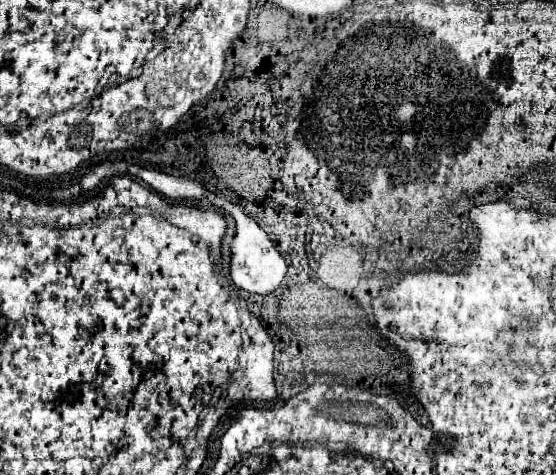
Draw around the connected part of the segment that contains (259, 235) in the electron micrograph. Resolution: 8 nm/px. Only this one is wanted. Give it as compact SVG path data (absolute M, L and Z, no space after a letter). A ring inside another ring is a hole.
M237 205L235 213L232 211L232 217L236 221L236 235L230 245L230 277L232 277L234 285L238 285L240 289L246 289L246 291L258 293L258 295L268 295L280 287L282 277L286 275L286 261L276 251L268 233L254 219L244 215L244 211Z

